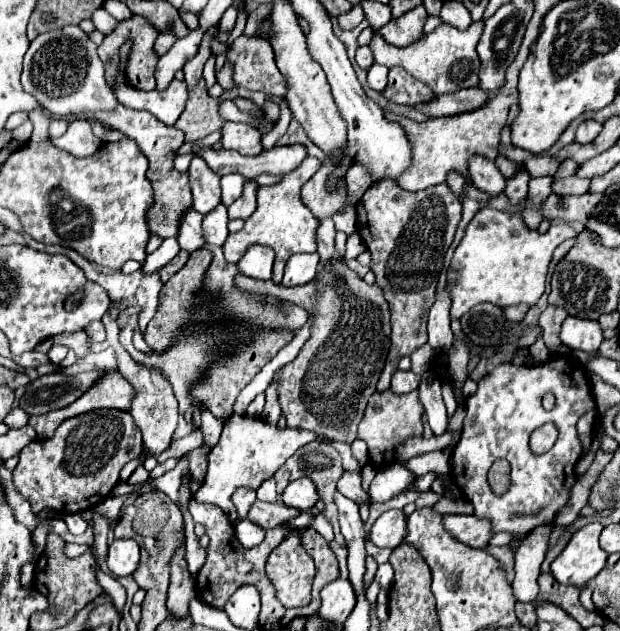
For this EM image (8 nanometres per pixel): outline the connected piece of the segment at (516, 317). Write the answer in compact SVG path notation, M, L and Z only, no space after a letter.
M516 305L516 307L504 307L504 309L502 309L504 317L510 319L510 321L520 321L520 319L526 315L526 311L528 311L526 305Z

